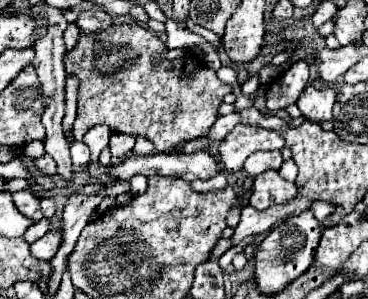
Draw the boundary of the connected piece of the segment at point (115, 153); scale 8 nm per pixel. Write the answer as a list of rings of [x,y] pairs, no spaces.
[[[115,133],[109,139],[109,149],[111,149],[111,157],[125,157],[133,145],[135,145],[137,136]]]

